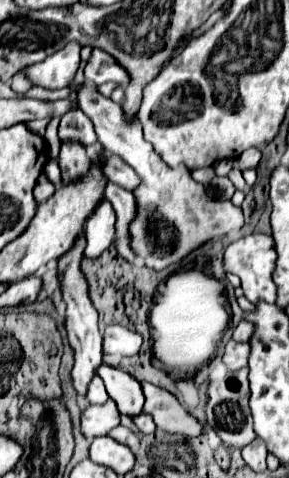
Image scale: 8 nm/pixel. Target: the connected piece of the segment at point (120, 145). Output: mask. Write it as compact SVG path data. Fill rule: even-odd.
M83 83L77 89L77 105L93 121L97 139L103 145L103 149L107 153L113 153L113 155L119 155L121 159L125 159L135 169L135 173L141 177L141 185L139 185L139 189L135 189L135 195L115 183L109 183L105 189L105 199L113 205L113 209L117 213L115 249L123 259L133 261L135 253L137 253L145 261L147 267L161 271L173 263L179 263L189 251L197 249L201 243L205 243L213 237L227 235L229 231L233 231L233 229L237 231L243 227L243 213L239 207L235 207L231 201L209 199L209 197L223 197L223 199L233 197L235 187L227 177L215 177L215 181L211 181L205 187L191 179L191 173L185 165L177 165L175 169L169 167L153 151L153 145L143 139L139 121L135 119L135 121L127 123L121 105L111 99L105 99L97 91L97 87L93 87L89 83ZM205 189L207 189L209 197L205 195ZM135 197L137 197L137 205L139 205L137 219L135 219ZM131 245L133 245L135 253L133 253Z

